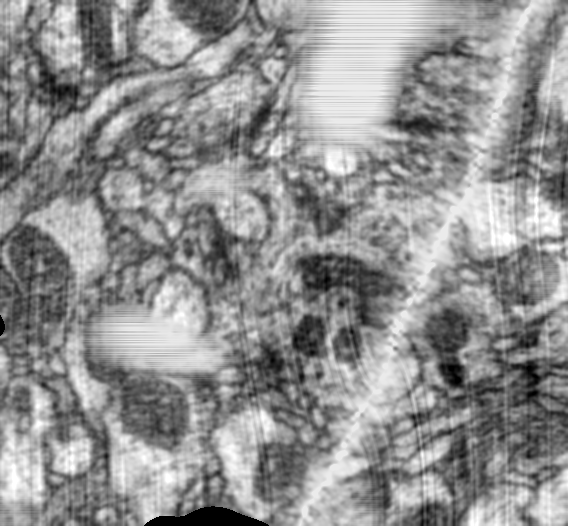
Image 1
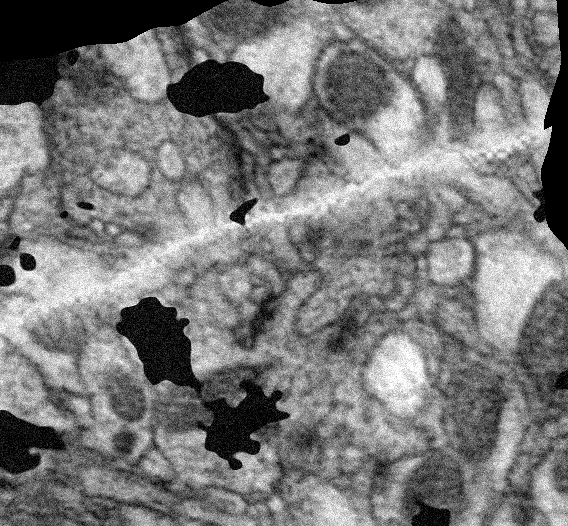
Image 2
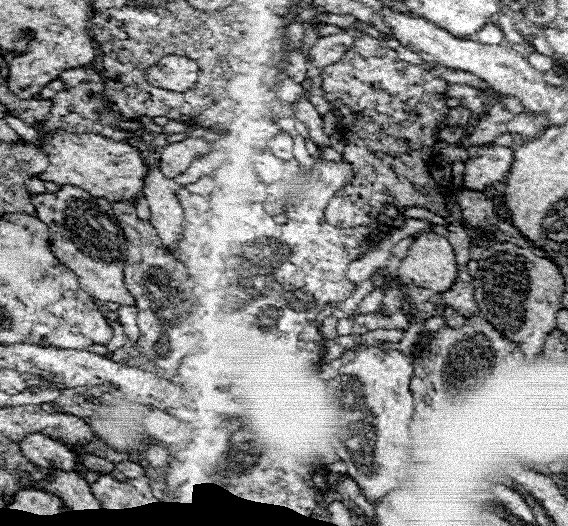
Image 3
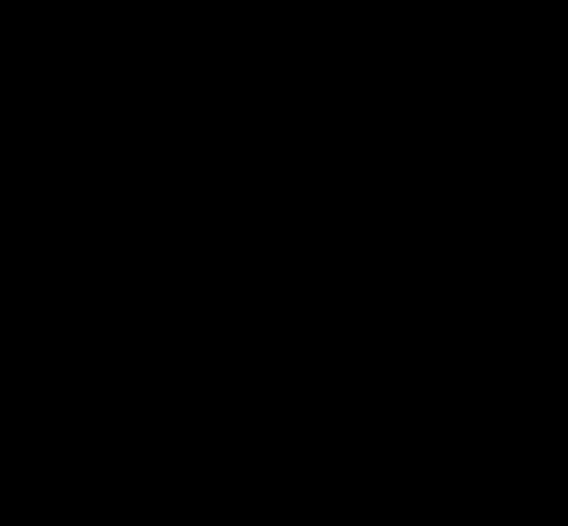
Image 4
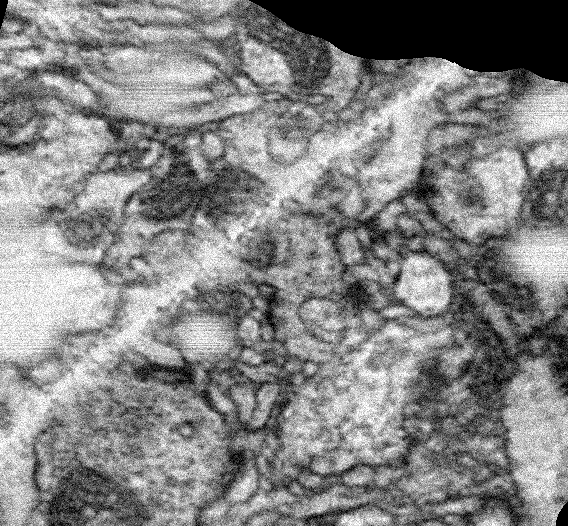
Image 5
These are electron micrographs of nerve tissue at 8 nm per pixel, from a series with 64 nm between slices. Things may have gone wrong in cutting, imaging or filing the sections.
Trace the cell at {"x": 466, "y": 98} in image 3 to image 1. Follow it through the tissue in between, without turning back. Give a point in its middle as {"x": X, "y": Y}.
{"x": 175, "y": 109}

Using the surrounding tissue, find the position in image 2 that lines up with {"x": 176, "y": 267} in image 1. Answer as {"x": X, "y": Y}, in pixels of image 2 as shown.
{"x": 394, "y": 331}

